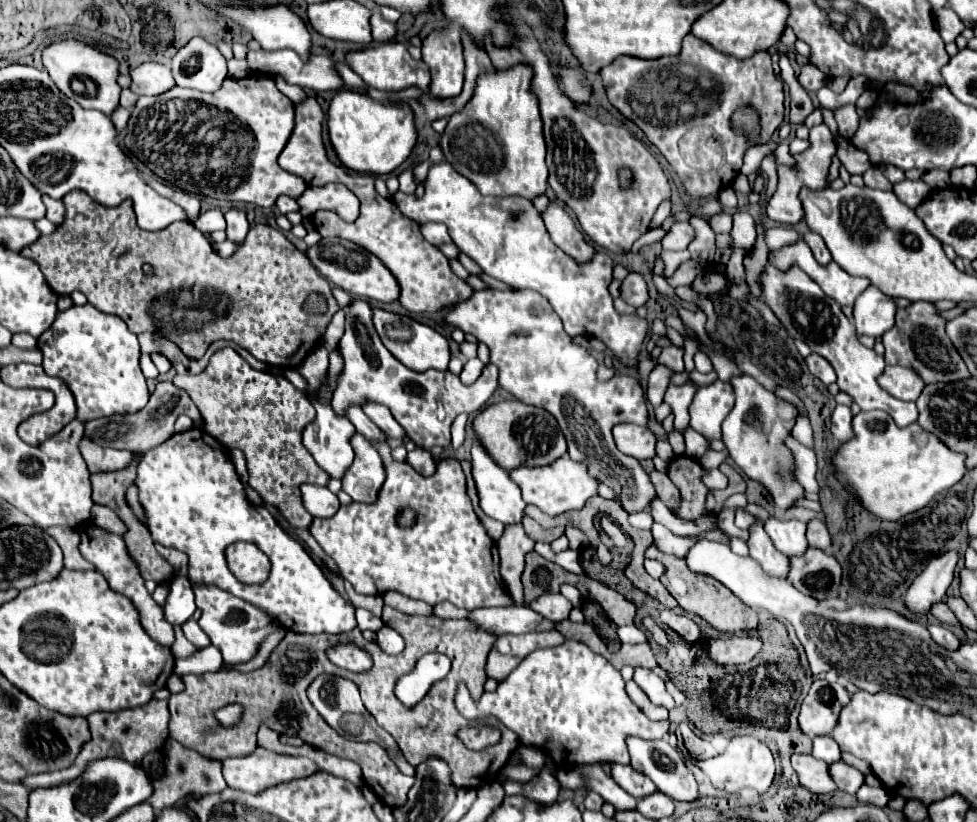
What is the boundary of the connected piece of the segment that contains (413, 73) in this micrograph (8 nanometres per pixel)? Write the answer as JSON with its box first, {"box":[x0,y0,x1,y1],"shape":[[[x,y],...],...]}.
{"box":[346,42,430,92],"shape":[[[382,42],[378,46],[368,46],[364,50],[348,52],[346,54],[346,64],[366,82],[370,88],[378,90],[402,90],[410,86],[420,86],[424,92],[428,92],[430,86],[430,68],[424,62],[412,60],[412,56],[406,50],[404,42]]]}

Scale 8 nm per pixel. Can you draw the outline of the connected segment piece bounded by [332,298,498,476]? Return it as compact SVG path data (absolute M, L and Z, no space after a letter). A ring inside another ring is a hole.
M354 298L354 302L346 308L346 332L340 340L340 350L344 356L344 370L338 378L338 388L334 390L332 410L336 416L346 416L346 410L350 406L362 406L364 402L378 402L388 406L398 424L408 432L408 438L422 446L416 446L412 452L408 452L406 458L408 464L422 476L432 476L436 470L432 454L424 448L448 448L450 424L454 418L462 413L478 412L478 408L488 402L498 386L498 368L494 364L484 366L480 378L470 386L462 384L460 378L450 370L414 372L406 368L380 342L372 324L372 310L368 302L360 298Z

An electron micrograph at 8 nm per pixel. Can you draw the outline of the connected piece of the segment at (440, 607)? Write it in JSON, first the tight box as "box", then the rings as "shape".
{"box":[433,602,469,619],"shape":[[[442,602],[433,607],[433,614],[442,619],[463,619],[469,614],[466,609],[460,609],[452,605],[450,602]]]}

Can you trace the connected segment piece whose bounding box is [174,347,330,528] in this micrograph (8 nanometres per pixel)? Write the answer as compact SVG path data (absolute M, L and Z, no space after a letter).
M230 347L223 348L212 355L207 368L198 376L182 376L174 378L174 384L178 388L184 388L194 404L198 406L202 418L204 418L204 432L214 436L224 448L228 450L242 450L246 458L246 468L248 468L248 484L258 490L258 494L274 506L292 528L310 528L312 514L304 508L302 504L302 494L300 494L300 484L310 482L310 484L320 484L326 486L330 476L320 470L318 464L314 464L314 458L302 444L302 430L314 420L314 408L310 406L306 396L294 388L284 376L274 376L268 372L260 372L250 368L250 364Z

